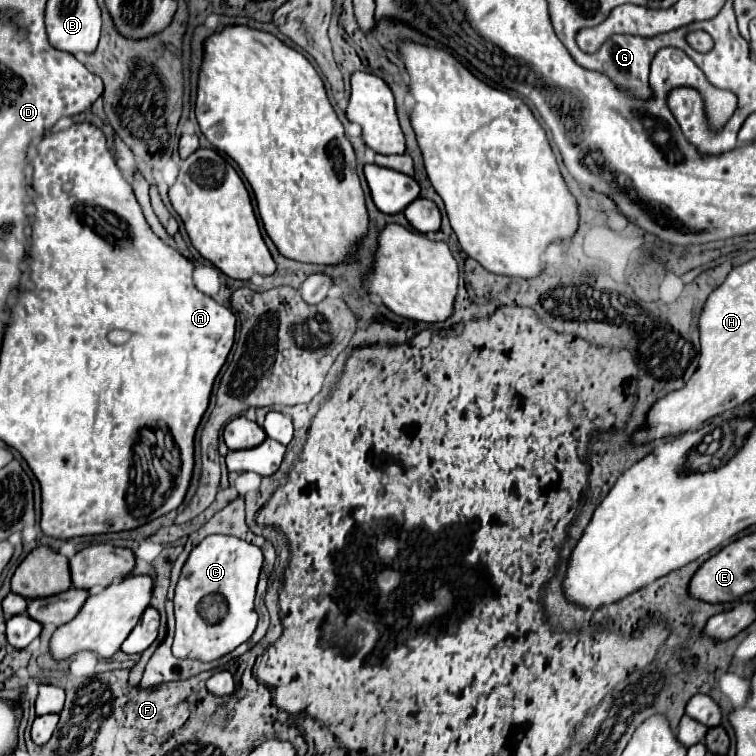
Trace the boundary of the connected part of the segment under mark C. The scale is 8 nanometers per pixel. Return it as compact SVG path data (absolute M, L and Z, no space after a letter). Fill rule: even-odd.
M209 535L205 537L185 561L177 587L175 587L175 641L173 641L173 655L179 659L199 659L199 661L213 661L235 647L251 639L257 627L257 613L255 613L255 589L259 571L263 565L263 553L259 547L229 535ZM209 593L219 593L227 599L227 615L217 623L209 625L199 619L199 599Z

